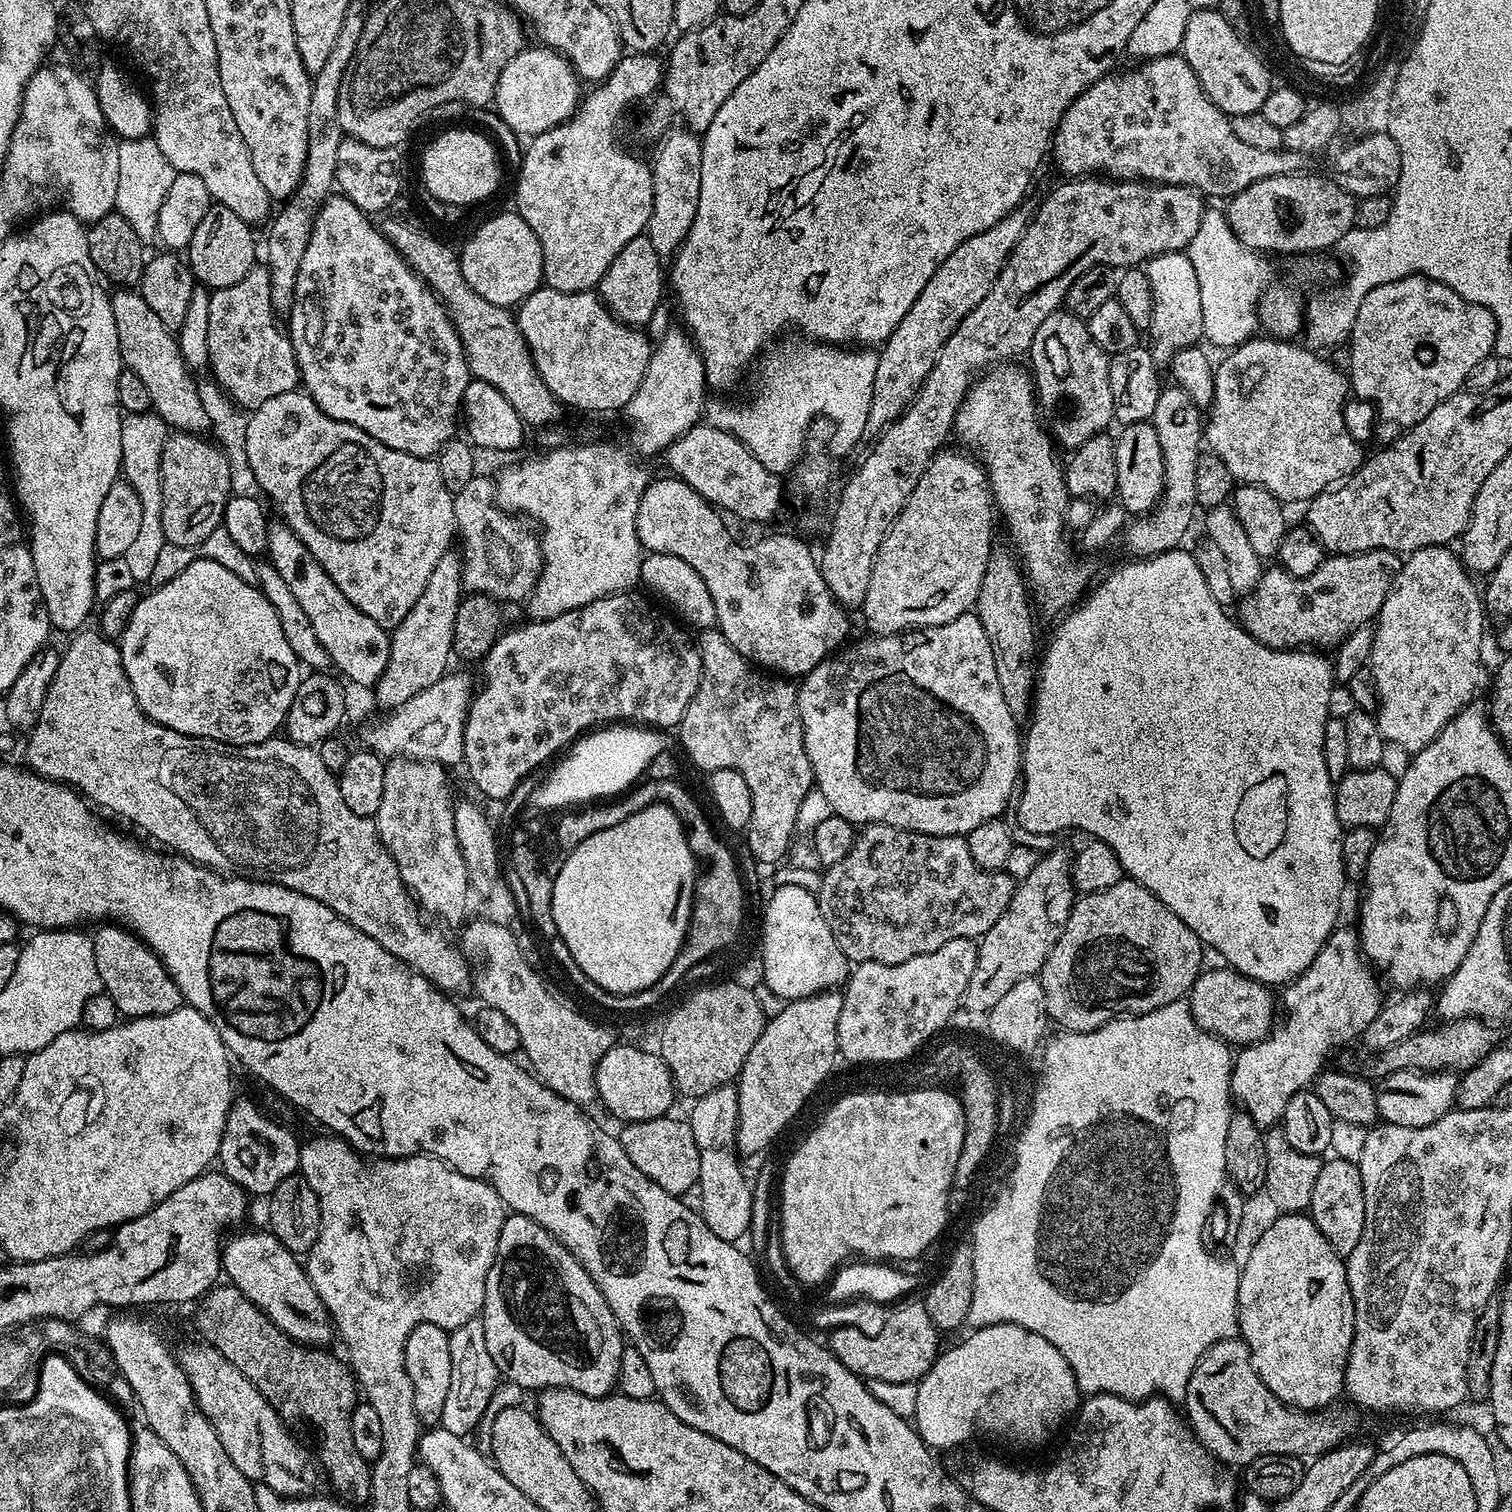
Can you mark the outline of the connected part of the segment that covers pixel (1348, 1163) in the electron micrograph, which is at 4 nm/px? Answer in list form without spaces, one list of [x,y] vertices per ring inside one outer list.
[[[1327,1159],[1320,1167],[1308,1212],[1337,1253],[1341,1256],[1351,1253],[1361,1241],[1365,1229],[1365,1196],[1359,1165],[1351,1160]]]

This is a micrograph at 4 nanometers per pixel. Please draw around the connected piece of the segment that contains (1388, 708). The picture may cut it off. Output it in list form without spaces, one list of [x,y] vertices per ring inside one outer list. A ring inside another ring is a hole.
[[[1439,544],[1407,553],[1400,573],[1395,573],[1394,587],[1374,621],[1370,667],[1378,697],[1376,725],[1389,745],[1397,744],[1408,754],[1425,748],[1452,721],[1452,708],[1462,700],[1475,701],[1480,688],[1480,647],[1484,644],[1486,609],[1481,589],[1476,589],[1463,559],[1452,550]]]

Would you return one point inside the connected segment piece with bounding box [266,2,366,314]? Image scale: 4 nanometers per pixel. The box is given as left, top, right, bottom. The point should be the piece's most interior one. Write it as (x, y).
(287, 236)

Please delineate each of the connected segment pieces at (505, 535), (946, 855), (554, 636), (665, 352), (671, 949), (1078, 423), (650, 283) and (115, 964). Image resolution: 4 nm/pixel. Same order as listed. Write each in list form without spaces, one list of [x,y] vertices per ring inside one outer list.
[[[478,474],[466,482],[460,492],[453,495],[454,518],[459,539],[464,539],[462,547],[462,584],[469,593],[481,592],[493,600],[507,602],[507,600],[527,601],[540,577],[540,569],[544,566],[544,557],[540,555],[540,541],[537,533],[527,528],[519,515],[504,511],[496,502],[496,486],[490,475]]]
[[[885,824],[863,825],[859,829],[858,835],[853,839],[850,850],[842,858],[842,862],[834,862],[827,865],[823,872],[824,877],[820,880],[820,888],[818,887],[818,899],[820,901],[820,909],[822,910],[822,918],[826,918],[826,926],[830,926],[830,930],[834,934],[834,942],[838,942],[842,954],[846,954],[846,958],[853,965],[861,964],[862,962],[897,964],[898,962],[906,962],[918,954],[926,954],[927,952],[938,950],[938,946],[942,946],[946,942],[954,942],[954,938],[976,940],[979,937],[985,936],[990,930],[990,926],[994,926],[994,922],[998,922],[998,918],[1002,918],[1010,898],[1016,893],[1017,886],[1017,881],[1013,880],[1003,870],[988,872],[984,868],[978,868],[970,854],[970,846],[965,837],[931,836],[921,832],[911,832],[905,828],[886,826]]]
[[[618,592],[614,596],[603,596],[602,598],[598,598],[594,602],[590,602],[589,604],[587,604],[586,606],[582,606],[581,608],[575,608],[574,610],[570,610],[566,614],[558,614],[558,618],[550,618],[549,620],[532,620],[531,622],[527,622],[528,624],[522,625],[521,628],[510,629],[511,627],[509,627],[507,631],[505,631],[502,635],[500,635],[500,637],[496,639],[496,641],[494,642],[494,646],[487,654],[485,654],[483,658],[482,667],[484,667],[484,685],[482,685],[481,688],[479,685],[478,691],[472,697],[472,705],[468,708],[468,717],[466,718],[466,730],[464,731],[463,767],[465,769],[468,768],[468,776],[470,779],[472,779],[473,786],[476,787],[482,795],[489,796],[490,799],[497,800],[497,802],[505,801],[515,787],[518,787],[519,784],[523,782],[523,780],[529,779],[529,777],[533,775],[532,771],[534,771],[535,768],[539,766],[539,764],[546,763],[547,760],[555,754],[555,752],[557,752],[557,754],[563,753],[565,749],[569,747],[569,745],[575,744],[581,736],[593,731],[593,729],[595,729],[597,726],[608,726],[611,725],[613,722],[631,722],[633,725],[636,726],[651,726],[657,730],[669,730],[668,728],[675,729],[677,725],[679,725],[680,719],[682,719],[682,717],[684,717],[684,715],[686,714],[686,706],[692,701],[692,699],[694,698],[694,694],[698,690],[700,671],[702,670],[699,647],[697,647],[697,645],[694,643],[693,637],[691,640],[691,638],[683,632],[683,630],[685,631],[685,629],[681,627],[681,625],[677,623],[677,621],[673,619],[671,615],[668,615],[669,617],[663,616],[663,614],[660,613],[658,609],[651,608],[651,606],[648,605],[642,597],[632,595],[636,594],[629,594],[628,592]]]
[[[683,327],[670,329],[660,341],[655,341],[642,386],[634,390],[634,398],[622,410],[622,416],[628,419],[628,436],[633,446],[644,456],[667,453],[679,436],[701,423],[706,412],[707,388],[704,359],[692,337]]]
[[[648,804],[638,814],[626,818],[626,822],[618,822],[618,826],[609,828],[597,827],[592,835],[577,848],[563,857],[564,865],[554,872],[552,881],[552,909],[554,910],[554,922],[558,926],[558,934],[562,942],[566,942],[570,954],[574,954],[574,962],[582,966],[586,978],[590,978],[598,986],[602,986],[608,992],[616,992],[619,996],[628,996],[631,992],[641,992],[666,974],[678,958],[678,950],[684,945],[684,936],[688,933],[688,919],[692,909],[692,892],[696,889],[696,878],[698,875],[698,861],[690,850],[688,839],[684,833],[682,822],[674,814],[674,810],[666,804]]]
[[[1067,310],[1050,314],[1050,318],[1038,326],[1038,334],[1034,334],[1031,356],[1030,375],[1036,398],[1043,415],[1052,419],[1050,432],[1061,449],[1075,450],[1105,431],[1108,423],[1113,423],[1114,398],[1110,394],[1108,369],[1110,356],[1102,351],[1094,338],[1090,338],[1090,330],[1081,317]]]
[[[646,234],[630,238],[630,242],[618,250],[614,262],[610,262],[606,274],[600,279],[598,295],[623,323],[645,326],[651,322],[652,315],[664,296],[664,288],[666,292],[666,268],[660,264],[663,264],[662,257],[658,250],[654,250],[654,245]]]
[[[100,926],[92,936],[94,946],[94,966],[98,966],[98,978],[103,995],[108,996],[114,1002],[114,1006],[120,1011],[121,1017],[137,1020],[147,1016],[165,1016],[174,1010],[178,1010],[184,1004],[184,995],[178,990],[174,978],[166,970],[152,949],[144,941],[128,931],[123,926]]]

